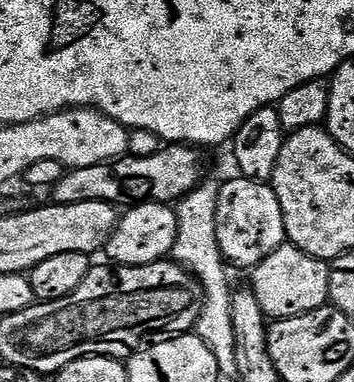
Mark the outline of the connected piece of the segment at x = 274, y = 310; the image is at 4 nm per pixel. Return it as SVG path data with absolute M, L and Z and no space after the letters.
M285 244L262 259L251 271L250 289L258 296L258 304L262 304L262 312L269 319L302 316L306 312L314 312L329 305L329 269L329 263L325 259L315 258L294 245Z

